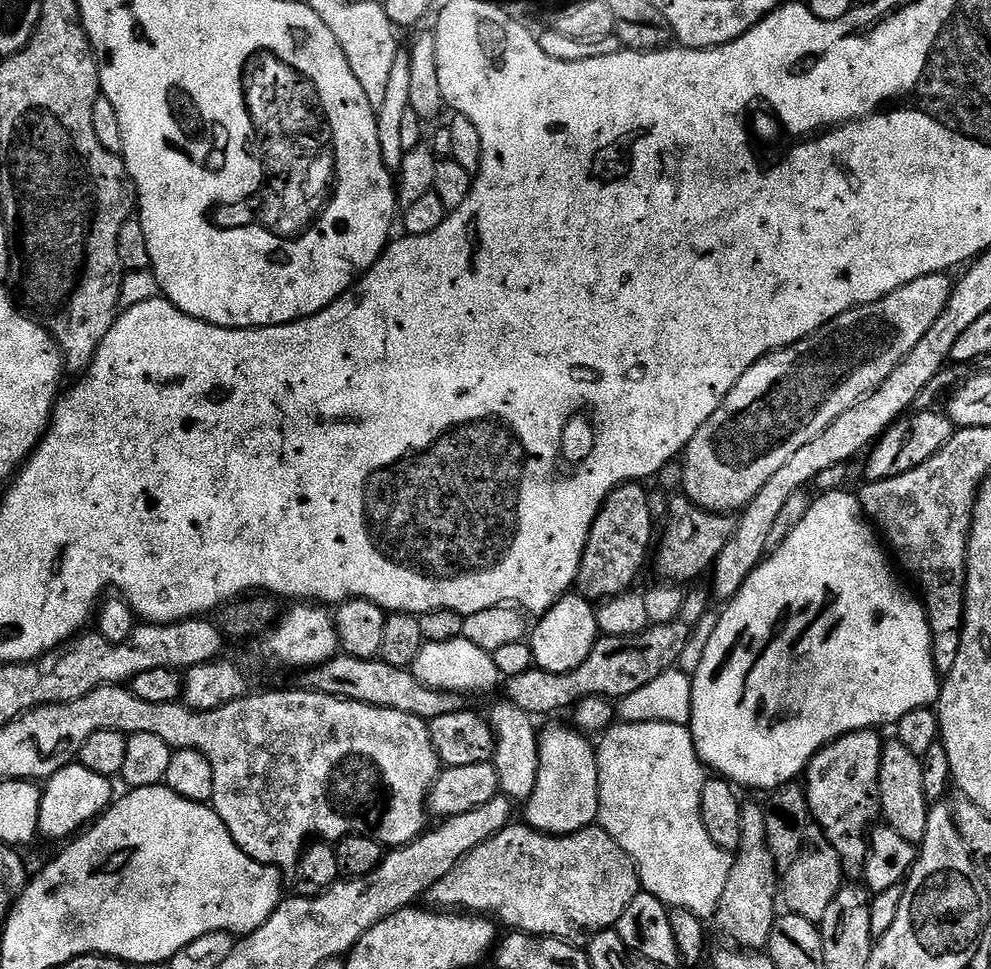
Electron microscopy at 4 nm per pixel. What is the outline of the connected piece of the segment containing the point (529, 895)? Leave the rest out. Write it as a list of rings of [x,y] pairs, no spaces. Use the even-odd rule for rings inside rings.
[[[509,823],[498,835],[467,852],[454,870],[428,891],[427,899],[432,899],[436,903],[433,905],[444,910],[487,914],[501,925],[504,923],[505,929],[528,932],[531,936],[557,936],[560,940],[576,942],[579,936],[591,938],[597,932],[615,929],[623,912],[642,888],[636,865],[620,849],[618,842],[599,826],[582,828],[569,836],[549,836],[547,832],[529,828],[527,823],[516,823]]]

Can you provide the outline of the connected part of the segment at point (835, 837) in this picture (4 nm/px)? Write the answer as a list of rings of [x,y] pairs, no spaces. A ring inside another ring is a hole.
[[[876,730],[850,732],[832,741],[813,757],[802,776],[802,787],[808,799],[811,819],[824,831],[821,832],[823,839],[832,845],[832,848],[840,855],[841,861],[849,869],[863,869],[864,861],[868,858],[870,829],[877,823],[878,817],[881,815],[880,755],[884,752],[884,744],[878,733],[880,732]]]

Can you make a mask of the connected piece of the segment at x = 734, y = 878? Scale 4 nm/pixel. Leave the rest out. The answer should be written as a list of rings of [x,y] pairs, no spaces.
[[[745,803],[740,813],[742,838],[734,853],[730,878],[726,878],[726,890],[723,890],[717,906],[714,924],[733,940],[733,945],[744,950],[764,950],[767,949],[768,939],[778,915],[778,861],[768,849],[765,809],[761,805],[759,808],[756,804]]]

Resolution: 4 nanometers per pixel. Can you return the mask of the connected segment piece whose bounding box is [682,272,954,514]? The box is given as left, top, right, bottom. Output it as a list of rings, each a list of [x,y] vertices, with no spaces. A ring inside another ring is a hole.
[[[936,272],[932,276],[923,276],[914,282],[906,282],[894,294],[886,294],[886,298],[878,298],[878,302],[860,304],[846,314],[826,322],[814,334],[810,334],[789,348],[781,348],[778,352],[770,352],[757,364],[750,366],[742,378],[724,396],[722,406],[702,422],[698,434],[688,443],[682,453],[684,479],[683,495],[689,496],[700,508],[711,512],[735,513],[743,510],[753,498],[766,486],[766,481],[789,460],[799,448],[806,446],[838,418],[838,414],[846,414],[850,406],[854,406],[863,396],[868,396],[922,342],[922,334],[938,322],[942,310],[946,310],[948,299],[952,296],[954,280],[951,275]]]

